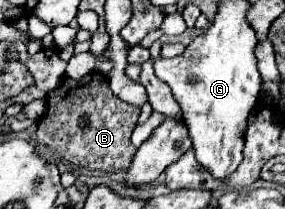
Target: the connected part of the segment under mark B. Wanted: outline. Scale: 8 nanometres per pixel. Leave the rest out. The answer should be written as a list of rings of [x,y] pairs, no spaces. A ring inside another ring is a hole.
[[[89,73],[87,77],[83,77],[81,81],[73,81],[73,79],[65,79],[55,91],[51,91],[47,95],[47,111],[45,115],[39,119],[37,125],[37,141],[51,147],[53,151],[57,151],[65,161],[77,165],[77,167],[85,167],[91,171],[125,171],[129,169],[129,163],[135,155],[135,145],[131,143],[131,133],[137,125],[141,109],[135,105],[129,105],[125,101],[121,101],[119,97],[115,97],[109,89],[109,81],[97,73]],[[87,115],[87,125],[83,125],[83,117]]]

